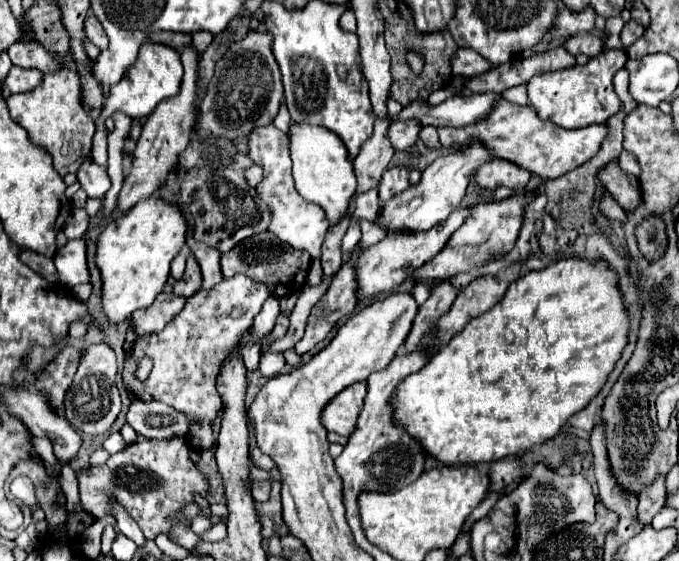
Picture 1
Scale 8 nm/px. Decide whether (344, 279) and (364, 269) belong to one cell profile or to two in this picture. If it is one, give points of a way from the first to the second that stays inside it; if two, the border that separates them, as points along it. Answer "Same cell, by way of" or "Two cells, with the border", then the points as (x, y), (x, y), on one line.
Two cells, with the border (358, 303), (356, 295), (357, 283), (356, 278), (354, 277), (354, 265), (356, 264), (356, 261), (358, 260), (358, 257), (360, 256), (361, 252)

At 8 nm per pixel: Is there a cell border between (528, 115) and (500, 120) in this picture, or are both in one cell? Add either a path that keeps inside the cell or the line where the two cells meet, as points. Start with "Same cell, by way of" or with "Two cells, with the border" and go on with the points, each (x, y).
Same cell, by way of (512, 122)

